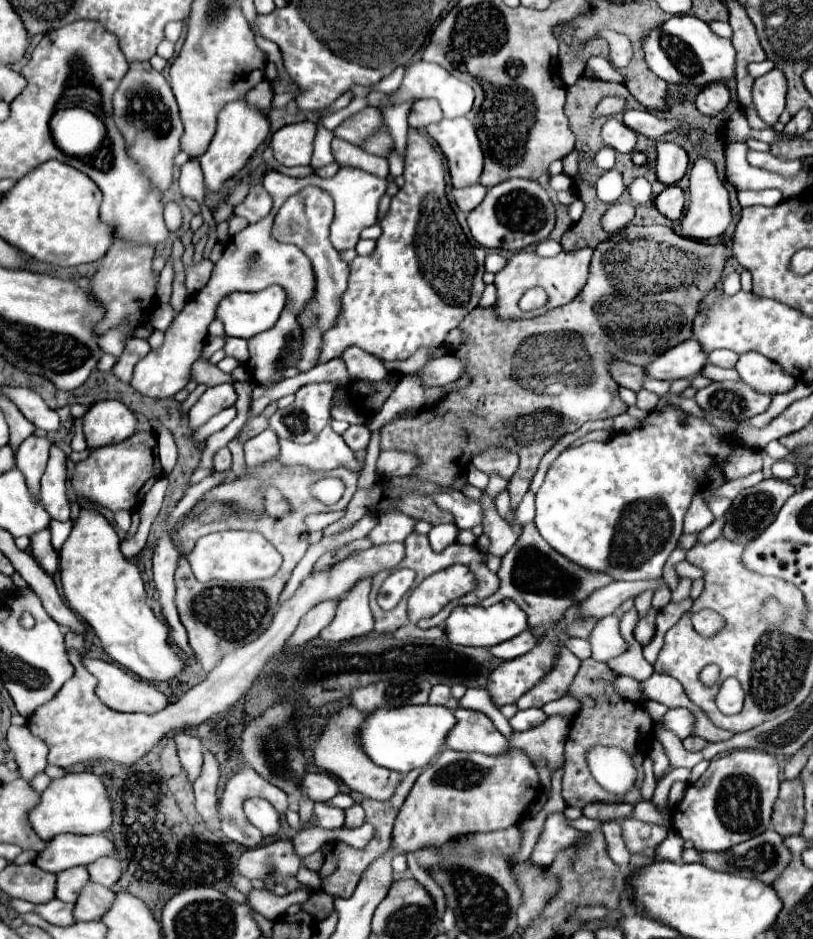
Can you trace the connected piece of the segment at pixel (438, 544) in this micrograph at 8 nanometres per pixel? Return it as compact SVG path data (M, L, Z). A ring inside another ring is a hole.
M441 524L441 526L433 526L431 532L429 532L429 542L431 542L431 548L435 552L443 552L449 544L455 542L459 534L459 528L455 524Z

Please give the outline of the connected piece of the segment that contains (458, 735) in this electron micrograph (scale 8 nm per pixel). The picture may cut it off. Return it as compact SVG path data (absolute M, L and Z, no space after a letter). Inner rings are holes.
M457 708L457 728L445 740L445 746L461 752L481 752L487 756L501 756L509 750L507 738L483 714L467 708Z

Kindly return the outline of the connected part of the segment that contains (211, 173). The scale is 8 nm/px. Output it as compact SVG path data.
M245 100L241 102L229 102L221 112L219 112L219 122L217 122L217 132L211 140L209 150L199 156L203 174L205 174L205 186L211 192L217 192L223 188L223 184L237 176L243 166L247 164L247 160L251 158L251 154L259 148L259 144L263 144L269 136L269 118L265 116L265 112L249 108L245 104Z

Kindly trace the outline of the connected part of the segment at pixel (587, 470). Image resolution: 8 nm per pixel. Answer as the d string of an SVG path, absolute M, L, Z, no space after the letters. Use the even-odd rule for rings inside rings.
M667 406L663 412L651 412L641 424L639 430L615 433L606 442L585 442L563 450L537 492L535 526L543 540L567 560L587 570L609 574L615 580L653 580L663 576L663 566L683 534L683 516L693 494L705 486L711 466L717 464L729 480L763 468L759 452L725 444L707 418L689 414L683 418Z

